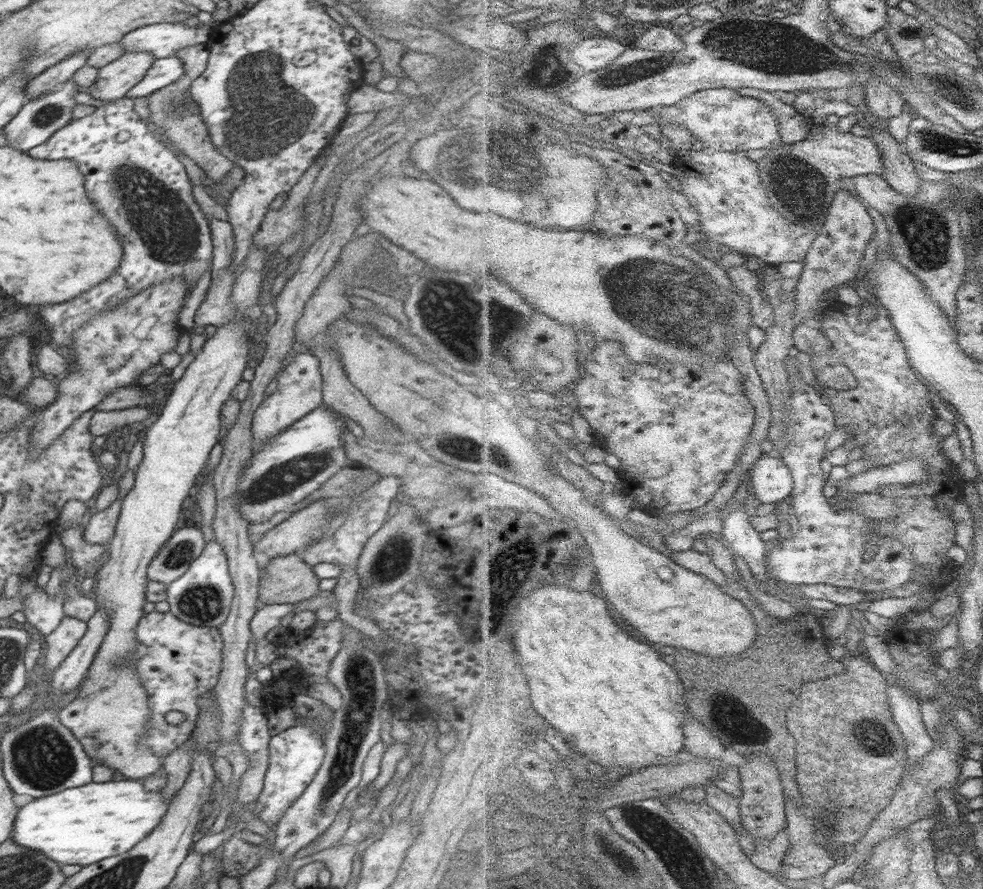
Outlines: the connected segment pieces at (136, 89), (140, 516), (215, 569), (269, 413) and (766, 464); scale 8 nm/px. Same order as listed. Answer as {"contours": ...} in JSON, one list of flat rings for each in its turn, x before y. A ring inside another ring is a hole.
{"contours":[[[176,55,155,59,144,78,127,92,127,96,131,99,148,97,153,92,172,85,182,74,185,74,185,68,182,60]],[[253,246,247,255,248,260,246,260,244,270,235,278,231,301,234,303,235,312,239,314,239,321,228,321,223,325,216,326,215,334,205,340,202,349,198,351,183,376,175,382,172,394,170,394,162,414,145,434,143,459,135,473,134,486,121,500,121,511,115,533,109,541,110,557,97,573,96,583,93,587,97,608,106,610,106,616,108,616,108,633,104,635,104,641,94,656,94,661,87,672,87,680,80,687,77,697,68,705,60,708,60,722,74,734,91,760,98,760,101,765,114,768,115,772,120,772,129,779,140,780,162,771,161,756,156,756,151,750,144,747,144,736,150,730,147,724,151,721,151,710,146,704,147,696,142,688,143,682,138,679,138,671,136,671,136,662,138,661,134,659,136,626,138,626,140,618,144,618,143,607,147,602,148,567,161,546,176,530,184,498,189,496,198,474,205,473,208,454,219,442,218,434,222,431,221,411,224,403,231,398,230,392,234,390,236,384,243,380,243,372,248,367,248,355,250,354,248,346,251,344,251,335,247,330,253,331,253,329,250,327,250,319,245,314,250,306,257,304,260,286,270,271,268,256,272,249,264,249,266,248]],[[216,539,205,543,200,556,192,561,184,575,168,584,166,593,171,614,181,622,196,627,220,628,229,616,234,597,234,586,222,545]],[[298,353,279,373,277,389,256,408,253,416,253,450,282,433,291,424,306,416,323,402,323,378,319,358,314,354]],[[776,453,764,455,753,468,748,483,753,498,762,503,787,500,794,492,795,478,790,466]]]}

